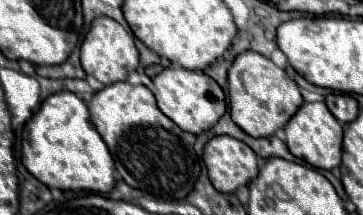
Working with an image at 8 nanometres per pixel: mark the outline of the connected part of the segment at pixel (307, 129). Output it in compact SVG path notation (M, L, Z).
M304 103L296 111L296 115L288 121L284 131L286 131L286 145L296 159L300 159L316 169L326 169L326 171L332 171L334 167L340 165L342 125L336 121L336 117L328 111L328 107L324 103Z

